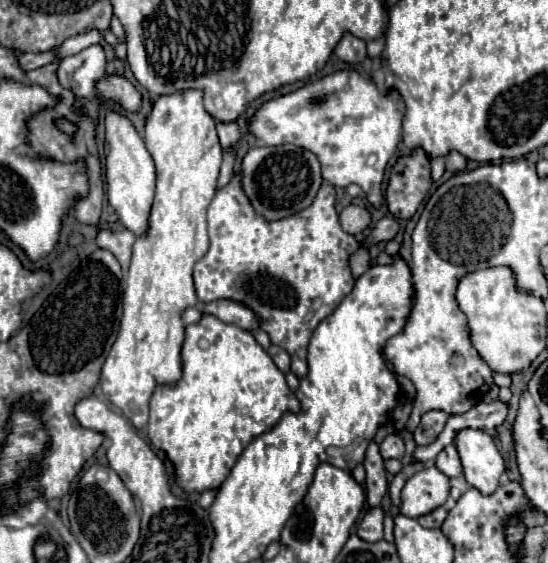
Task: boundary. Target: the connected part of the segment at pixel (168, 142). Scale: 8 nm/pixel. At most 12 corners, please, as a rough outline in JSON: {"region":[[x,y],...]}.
{"region":[[200,90],[160,96],[148,232],[100,376],[136,430],[182,378],[222,164]]}

